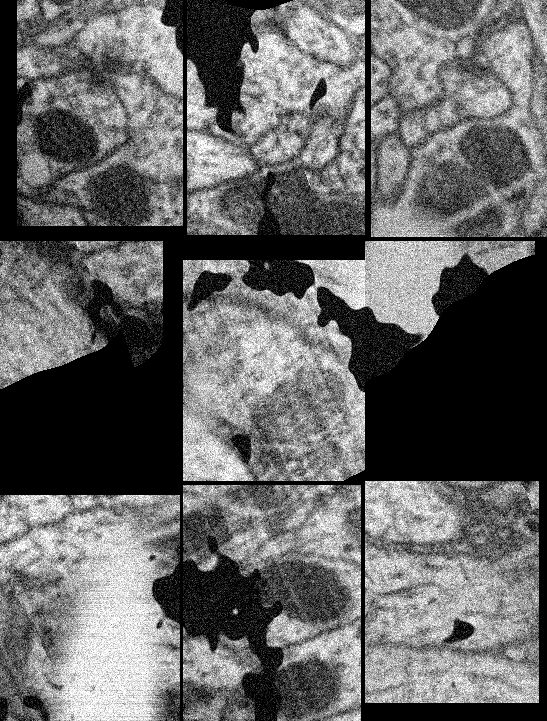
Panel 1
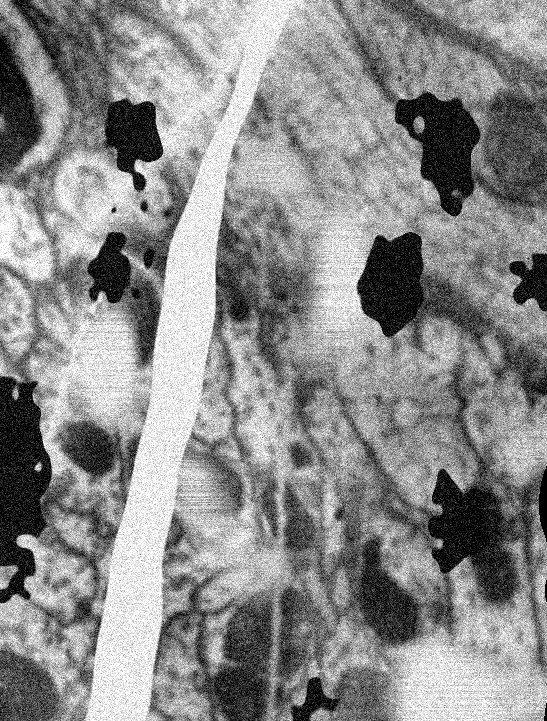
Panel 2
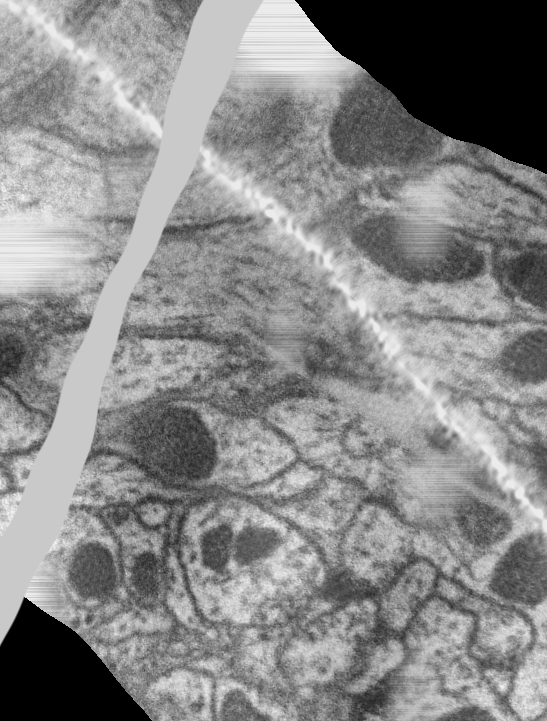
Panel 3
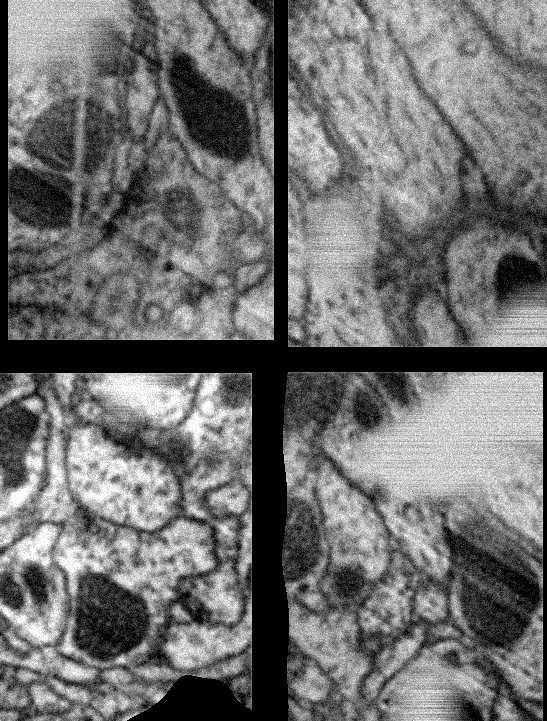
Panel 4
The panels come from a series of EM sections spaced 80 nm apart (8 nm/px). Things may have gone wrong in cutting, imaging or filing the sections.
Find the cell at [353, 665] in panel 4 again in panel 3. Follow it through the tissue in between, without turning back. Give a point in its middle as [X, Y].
[131, 619]

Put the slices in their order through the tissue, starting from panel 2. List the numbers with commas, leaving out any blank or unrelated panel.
2, 1, 4, 3

